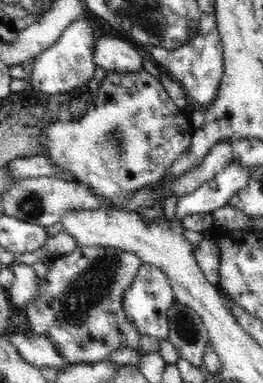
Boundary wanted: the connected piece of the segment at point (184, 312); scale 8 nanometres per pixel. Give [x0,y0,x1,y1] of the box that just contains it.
[168,301,209,367]

